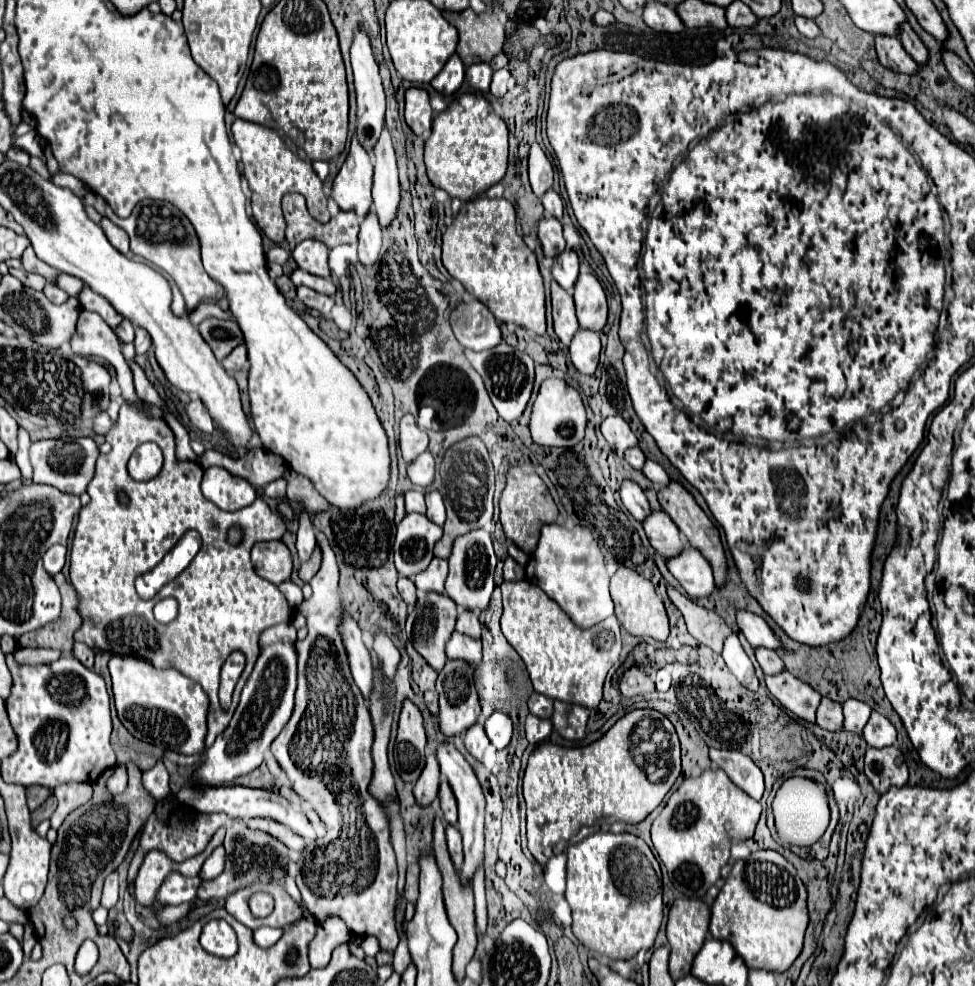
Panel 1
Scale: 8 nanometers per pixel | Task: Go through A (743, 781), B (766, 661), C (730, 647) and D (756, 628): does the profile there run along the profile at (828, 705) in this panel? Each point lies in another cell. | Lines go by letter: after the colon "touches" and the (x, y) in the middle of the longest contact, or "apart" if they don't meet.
A: apart
B: apart
C: apart
D: apart

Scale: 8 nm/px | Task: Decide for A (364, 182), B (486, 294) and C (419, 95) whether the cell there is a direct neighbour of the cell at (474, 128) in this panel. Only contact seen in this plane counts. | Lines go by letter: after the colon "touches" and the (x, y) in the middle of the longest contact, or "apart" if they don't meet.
A: apart
B: touches (474, 196)
C: touches (431, 126)

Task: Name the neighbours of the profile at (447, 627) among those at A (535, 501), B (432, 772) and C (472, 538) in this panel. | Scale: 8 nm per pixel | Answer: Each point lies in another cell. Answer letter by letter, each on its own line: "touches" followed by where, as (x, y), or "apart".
A: apart
B: apart
C: touches (452, 600)

